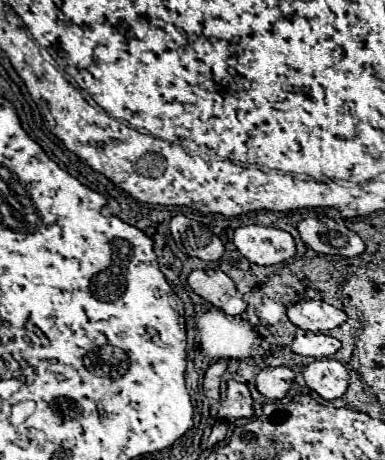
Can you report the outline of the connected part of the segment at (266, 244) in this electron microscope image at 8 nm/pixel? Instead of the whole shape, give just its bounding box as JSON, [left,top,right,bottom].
[233,226,295,266]

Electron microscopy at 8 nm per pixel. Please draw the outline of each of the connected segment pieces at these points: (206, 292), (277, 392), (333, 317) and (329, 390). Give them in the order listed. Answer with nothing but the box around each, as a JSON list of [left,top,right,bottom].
[[187,270,247,314],[257,366,295,400],[287,300,347,332],[303,358,347,402]]

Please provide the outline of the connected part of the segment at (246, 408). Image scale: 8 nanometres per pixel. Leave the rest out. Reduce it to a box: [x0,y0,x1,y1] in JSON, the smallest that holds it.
[219,380,253,422]

